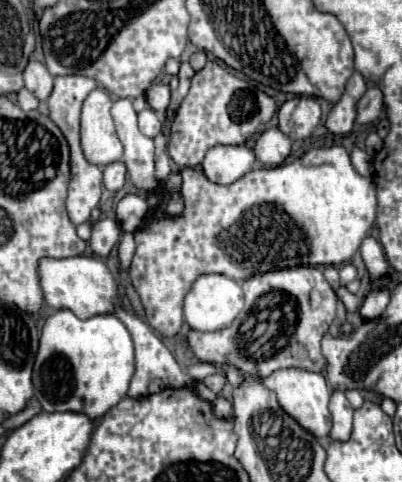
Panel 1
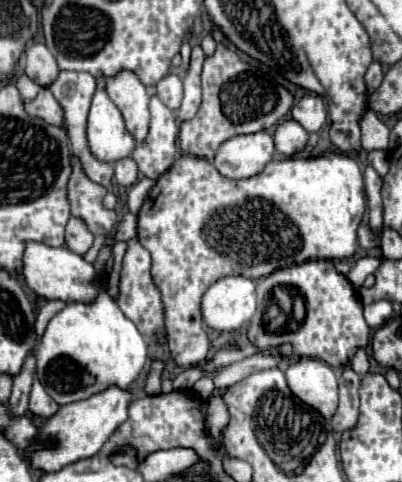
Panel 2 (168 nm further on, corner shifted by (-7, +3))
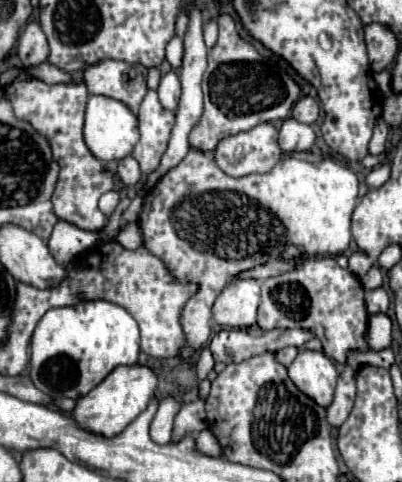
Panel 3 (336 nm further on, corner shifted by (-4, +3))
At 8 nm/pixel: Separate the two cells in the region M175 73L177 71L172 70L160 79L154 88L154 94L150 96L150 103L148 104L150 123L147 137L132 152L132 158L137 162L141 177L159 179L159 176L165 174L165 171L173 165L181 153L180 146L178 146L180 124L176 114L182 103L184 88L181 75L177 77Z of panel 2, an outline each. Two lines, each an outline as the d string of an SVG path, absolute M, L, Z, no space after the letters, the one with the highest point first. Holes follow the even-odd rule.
M172 70L157 82L157 86L154 88L154 95L158 97L168 109L177 114L179 106L181 106L182 103L184 88L181 75L177 77L175 73L177 73L177 71Z
M154 94L150 96L150 123L147 137L132 152L141 177L159 179L181 153L178 146L180 124L177 115Z

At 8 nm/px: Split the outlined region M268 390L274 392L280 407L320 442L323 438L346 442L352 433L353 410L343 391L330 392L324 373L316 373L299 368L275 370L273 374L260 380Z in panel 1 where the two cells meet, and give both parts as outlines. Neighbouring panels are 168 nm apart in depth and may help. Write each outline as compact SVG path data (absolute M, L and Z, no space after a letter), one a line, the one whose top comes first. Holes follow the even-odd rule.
M299 368L275 370L273 374L260 380L268 390L274 392L280 407L320 442L328 438L331 431L331 413L329 401L331 392L324 373L316 373Z
M343 391L331 393L329 411L331 413L331 431L328 440L346 442L352 433L353 410Z

